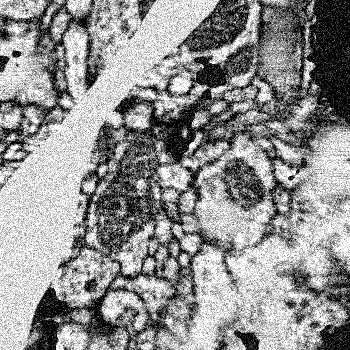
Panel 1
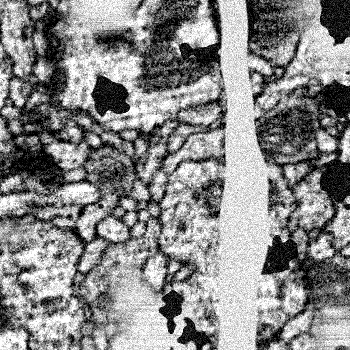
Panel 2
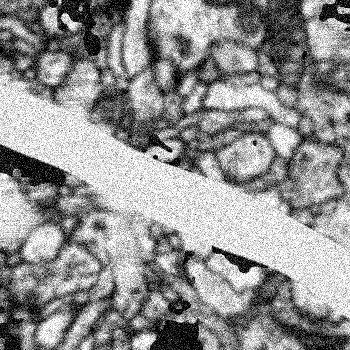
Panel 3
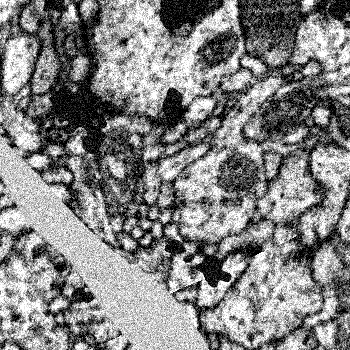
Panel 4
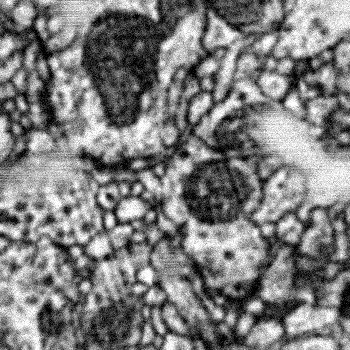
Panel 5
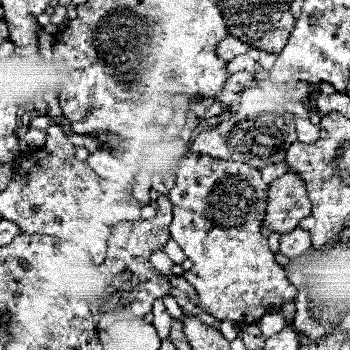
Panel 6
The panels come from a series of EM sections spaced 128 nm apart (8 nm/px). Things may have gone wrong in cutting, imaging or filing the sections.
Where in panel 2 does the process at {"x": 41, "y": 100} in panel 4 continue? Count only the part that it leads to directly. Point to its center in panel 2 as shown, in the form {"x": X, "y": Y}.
{"x": 19, "y": 93}

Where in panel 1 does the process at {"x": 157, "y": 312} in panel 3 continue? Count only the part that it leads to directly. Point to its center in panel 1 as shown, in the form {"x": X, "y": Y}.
{"x": 156, "y": 294}

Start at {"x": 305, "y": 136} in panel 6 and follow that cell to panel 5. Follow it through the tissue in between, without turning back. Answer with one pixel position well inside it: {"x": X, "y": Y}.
{"x": 292, "y": 103}

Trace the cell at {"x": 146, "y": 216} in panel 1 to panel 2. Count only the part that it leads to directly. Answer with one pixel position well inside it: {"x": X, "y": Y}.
{"x": 111, "y": 170}

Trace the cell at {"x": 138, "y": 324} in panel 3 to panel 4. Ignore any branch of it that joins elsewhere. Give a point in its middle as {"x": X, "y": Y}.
{"x": 188, "y": 295}

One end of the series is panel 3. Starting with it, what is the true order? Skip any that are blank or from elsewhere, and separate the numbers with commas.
3, 1, 4, 2, 6, 5

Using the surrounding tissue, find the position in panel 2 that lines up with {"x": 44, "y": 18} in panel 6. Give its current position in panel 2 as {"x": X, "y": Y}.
{"x": 29, "y": 12}

